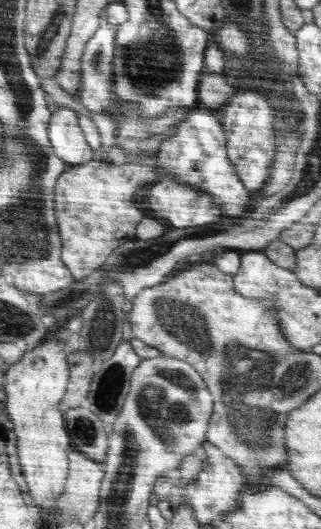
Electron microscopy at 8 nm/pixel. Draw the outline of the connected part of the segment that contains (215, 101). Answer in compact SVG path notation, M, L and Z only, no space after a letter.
M205 70L200 78L200 99L203 108L221 110L232 100L237 93L236 86L225 79L223 73Z

